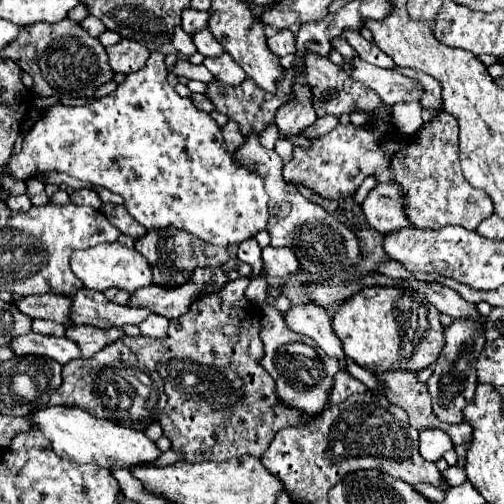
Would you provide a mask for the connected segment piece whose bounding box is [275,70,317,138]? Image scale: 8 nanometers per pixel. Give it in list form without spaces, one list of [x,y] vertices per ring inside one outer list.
[[[297,72],[297,84],[293,86],[295,98],[281,106],[275,114],[275,126],[281,136],[299,136],[303,130],[307,130],[315,120],[317,114],[311,106],[311,88],[305,86],[303,72]]]

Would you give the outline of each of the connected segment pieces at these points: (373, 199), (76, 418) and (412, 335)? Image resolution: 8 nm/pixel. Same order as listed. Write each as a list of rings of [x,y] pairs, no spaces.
[[[391,182],[391,186],[375,186],[361,204],[361,210],[367,224],[383,234],[399,226],[411,226],[399,206],[399,186],[395,186],[395,182]]]
[[[47,406],[33,414],[31,418],[39,428],[43,428],[43,434],[51,438],[53,450],[71,462],[77,464],[97,464],[99,468],[115,470],[115,468],[131,468],[137,464],[153,464],[161,450],[155,446],[153,440],[149,440],[141,430],[119,426],[111,420],[95,418],[79,408],[67,408],[67,406]]]
[[[371,286],[339,306],[333,316],[333,330],[343,342],[343,352],[361,368],[377,374],[393,370],[419,372],[431,366],[445,346],[439,316],[439,310],[419,292],[403,286]]]

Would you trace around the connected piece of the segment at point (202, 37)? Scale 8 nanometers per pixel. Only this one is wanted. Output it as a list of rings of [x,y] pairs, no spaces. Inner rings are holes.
[[[207,28],[197,30],[191,36],[193,36],[193,44],[203,56],[219,56],[223,52],[223,46],[219,46],[219,42],[213,38],[213,34]]]

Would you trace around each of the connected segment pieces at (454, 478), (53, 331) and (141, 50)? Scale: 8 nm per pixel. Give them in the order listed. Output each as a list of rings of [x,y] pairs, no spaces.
[[[449,466],[447,470],[443,470],[443,472],[441,472],[441,476],[443,476],[443,480],[449,484],[449,488],[459,486],[459,484],[463,484],[463,482],[467,480],[465,470],[463,470],[463,468],[459,468],[459,466]]]
[[[33,320],[31,324],[33,332],[37,334],[49,334],[49,336],[65,336],[65,326],[51,322],[51,320]]]
[[[121,40],[107,48],[107,58],[109,58],[107,62],[113,72],[131,74],[131,72],[143,68],[143,62],[147,62],[147,54],[149,54],[149,50],[145,46],[141,46],[139,42]]]

